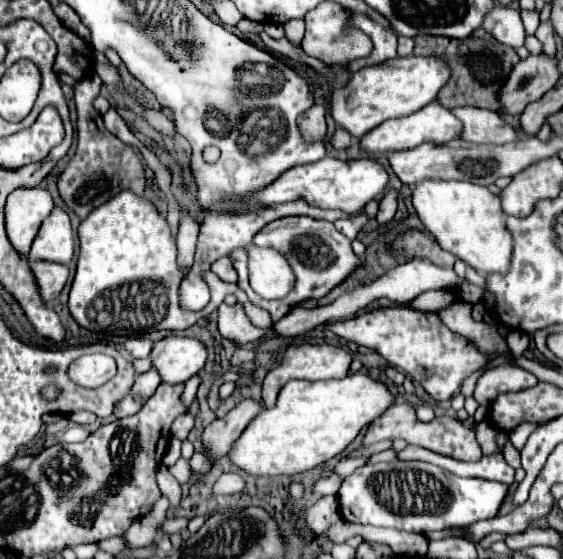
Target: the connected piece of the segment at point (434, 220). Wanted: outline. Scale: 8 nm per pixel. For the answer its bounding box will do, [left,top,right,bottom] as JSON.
[412,179,512,273]

